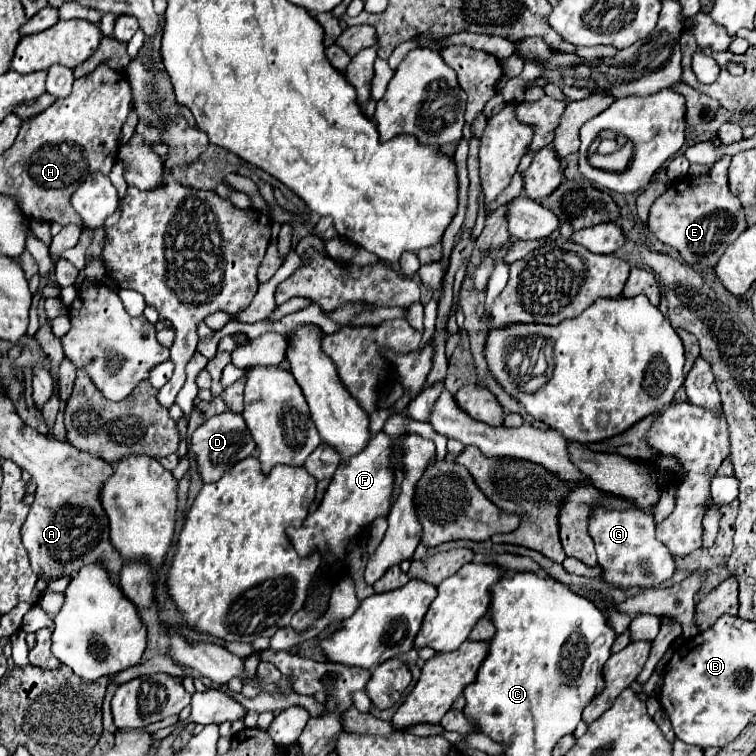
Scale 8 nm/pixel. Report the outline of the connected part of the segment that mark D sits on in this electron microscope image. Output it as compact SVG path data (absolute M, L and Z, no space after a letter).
M226 411L226 413L220 413L220 415L214 415L210 417L204 425L200 425L194 435L192 435L192 447L190 447L190 453L198 457L200 461L200 475L204 479L204 483L212 483L216 481L224 471L228 471L228 467L232 467L236 461L240 459L246 459L250 455L256 453L256 443L246 427L246 421L242 415L238 413L232 413L232 411Z

